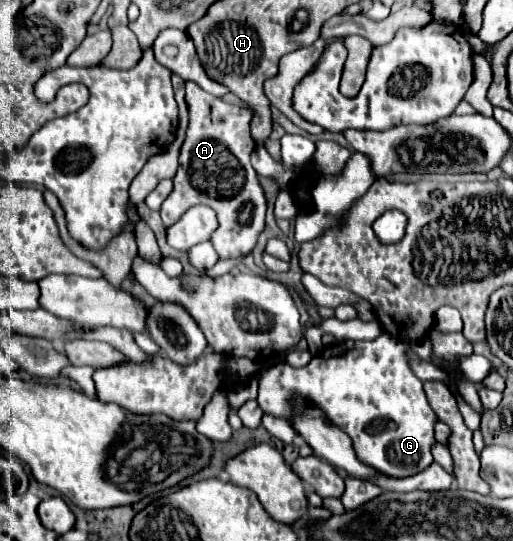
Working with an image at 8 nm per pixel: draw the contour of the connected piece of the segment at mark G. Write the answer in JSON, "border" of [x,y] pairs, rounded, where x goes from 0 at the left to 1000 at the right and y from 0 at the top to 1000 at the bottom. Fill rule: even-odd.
{"border":[[[745,616],[729,630],[663,630],[655,638],[639,638],[616,660],[608,660],[608,667],[596,678],[573,682],[561,671],[542,671],[522,686],[515,686],[503,708],[507,715],[499,741],[515,763],[558,774],[569,763],[567,739],[573,734],[583,732],[600,745],[616,745],[632,756],[635,771],[686,811],[686,826],[694,834],[698,852],[768,885],[811,878],[842,856],[838,826],[846,819],[842,786],[850,782],[850,767],[830,741],[823,704],[799,686],[791,671],[795,641],[799,641],[795,634],[780,634],[772,623],[756,616]]]}

